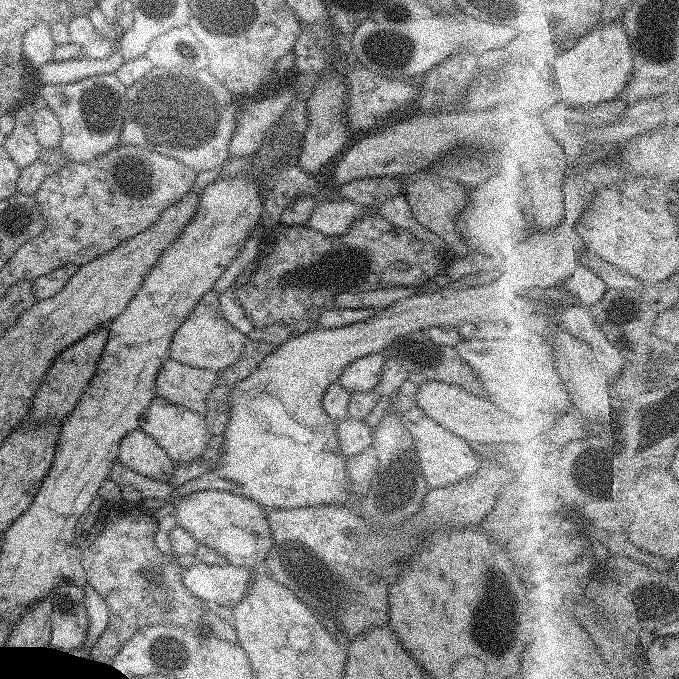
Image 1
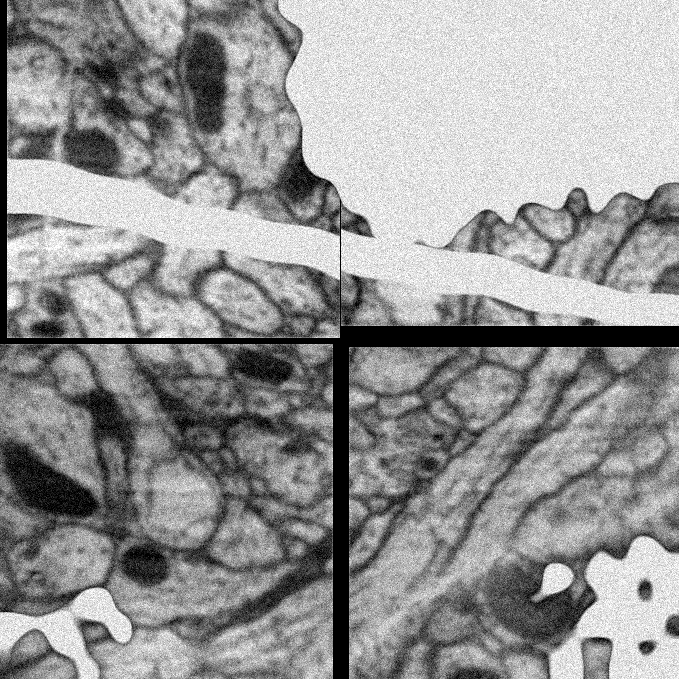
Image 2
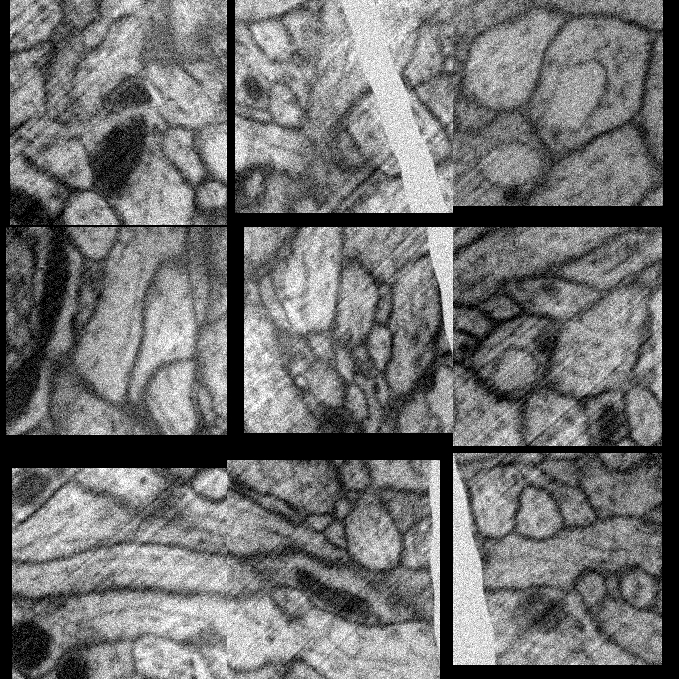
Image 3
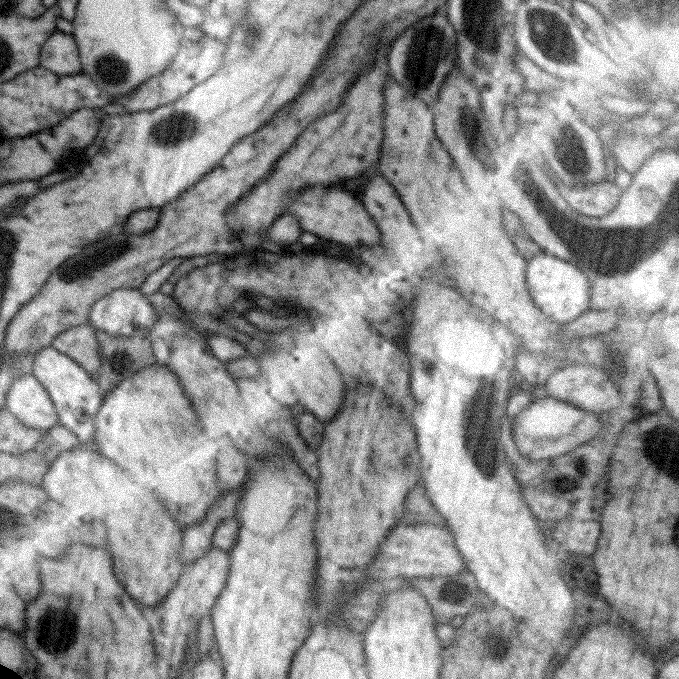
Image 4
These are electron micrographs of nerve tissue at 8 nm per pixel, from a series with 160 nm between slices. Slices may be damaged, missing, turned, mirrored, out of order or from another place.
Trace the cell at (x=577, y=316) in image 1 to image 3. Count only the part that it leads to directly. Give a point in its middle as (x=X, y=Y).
(x=179, y=147)

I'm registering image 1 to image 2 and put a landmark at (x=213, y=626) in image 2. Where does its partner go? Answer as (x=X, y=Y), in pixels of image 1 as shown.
(x=444, y=108)

